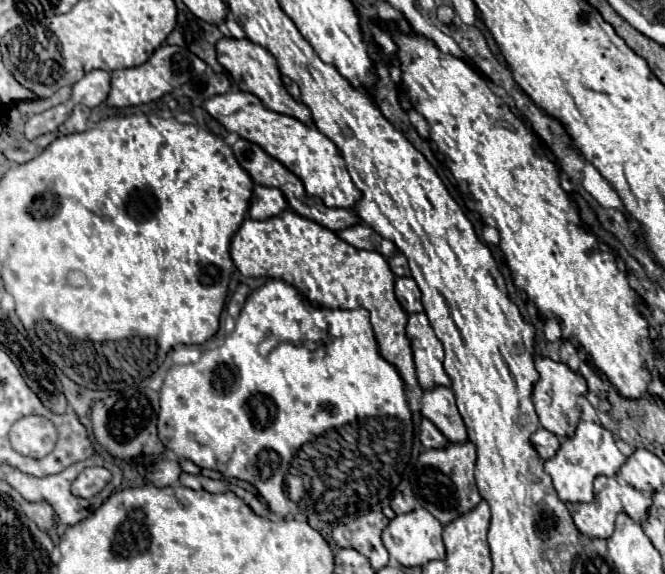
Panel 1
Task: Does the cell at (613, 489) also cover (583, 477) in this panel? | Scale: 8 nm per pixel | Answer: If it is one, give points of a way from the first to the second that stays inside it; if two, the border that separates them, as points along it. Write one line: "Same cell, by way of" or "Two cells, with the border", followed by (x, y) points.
Two cells, with the border (576, 505), (582, 503), (589, 503), (594, 500), (595, 478), (598, 478), (599, 476), (618, 477)

